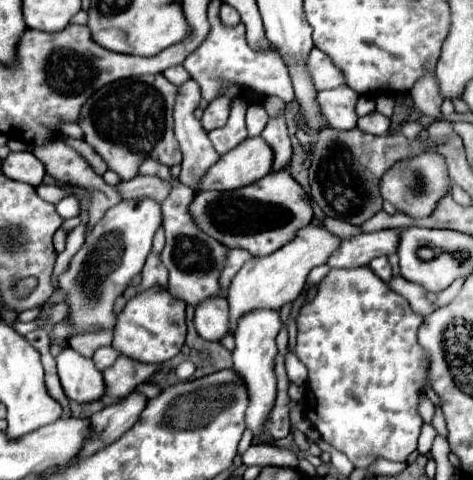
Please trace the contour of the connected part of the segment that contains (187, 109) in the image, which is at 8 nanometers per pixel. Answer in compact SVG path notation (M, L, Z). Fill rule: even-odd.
M192 78L188 82L184 82L182 86L178 86L178 96L176 96L176 106L174 106L174 134L176 134L176 140L180 144L180 152L182 152L182 172L180 172L178 180L182 184L190 186L194 190L194 194L200 192L198 178L202 178L202 174L206 174L206 170L220 158L216 154L216 150L212 148L212 142L208 140L208 134L202 128L200 120L194 118L194 110L198 108L200 100L202 100L200 86Z

